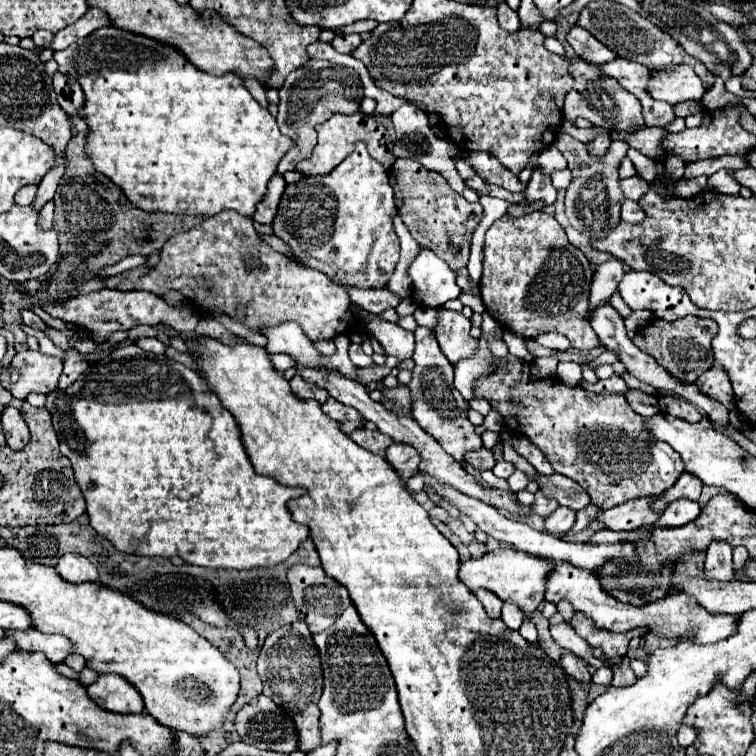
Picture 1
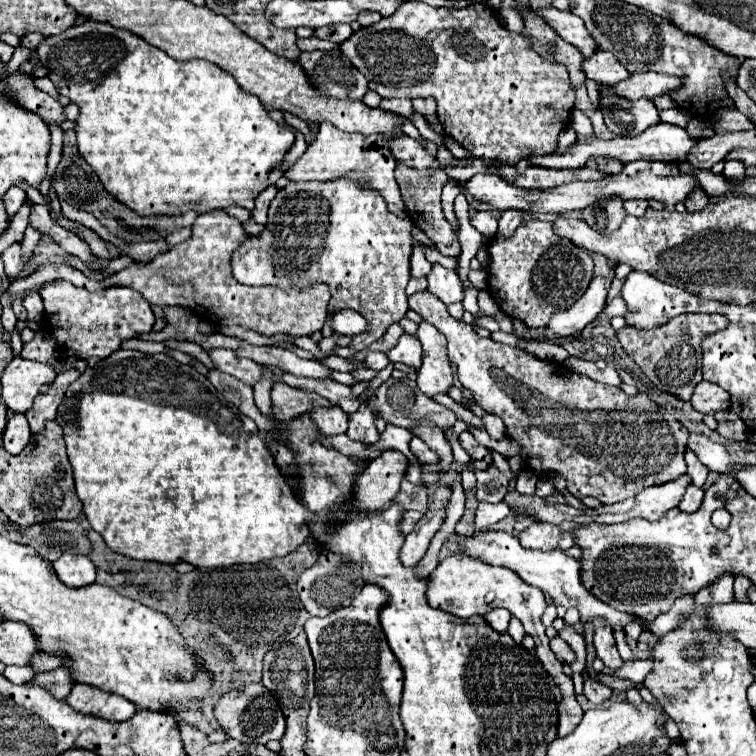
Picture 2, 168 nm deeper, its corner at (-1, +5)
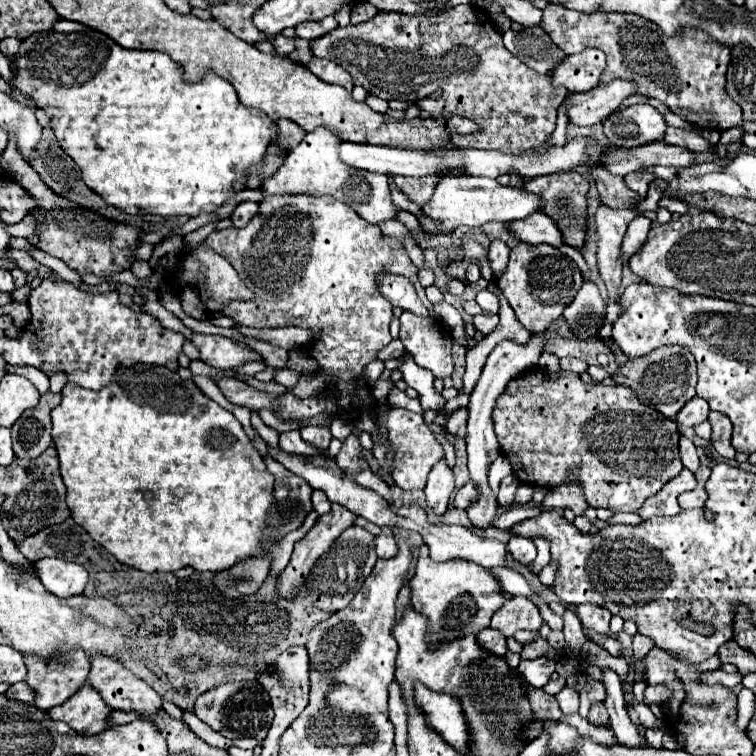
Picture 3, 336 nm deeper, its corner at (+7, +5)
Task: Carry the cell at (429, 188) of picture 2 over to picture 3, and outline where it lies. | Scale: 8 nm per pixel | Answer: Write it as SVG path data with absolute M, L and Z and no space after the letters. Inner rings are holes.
M395 176L395 184L401 192L405 192L417 206L423 206L429 202L435 186L437 186L437 176L421 176L421 178L405 178L405 176Z

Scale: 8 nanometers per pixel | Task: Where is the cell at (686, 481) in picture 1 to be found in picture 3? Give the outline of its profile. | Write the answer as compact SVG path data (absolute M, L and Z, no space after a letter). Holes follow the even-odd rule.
M685 436L679 438L679 456L681 456L681 462L683 462L685 468L689 468L691 472L697 472L699 458L697 458L693 442L689 438L685 438Z

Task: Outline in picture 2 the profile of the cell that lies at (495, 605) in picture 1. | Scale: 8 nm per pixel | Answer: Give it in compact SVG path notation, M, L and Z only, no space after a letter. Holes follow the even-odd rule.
M493 608L493 610L489 610L489 612L485 614L487 624L489 624L493 630L497 630L497 632L507 632L509 618L511 618L511 614L505 612L505 608L497 608L497 610Z

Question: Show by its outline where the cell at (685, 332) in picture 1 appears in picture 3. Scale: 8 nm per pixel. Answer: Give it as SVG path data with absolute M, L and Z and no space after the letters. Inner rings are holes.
M673 344L655 348L651 354L641 356L637 360L627 360L627 364L619 368L617 374L613 374L611 378L615 384L631 388L635 396L641 400L641 404L649 404L657 408L657 412L661 412L663 416L673 418L695 396L697 366L687 348Z

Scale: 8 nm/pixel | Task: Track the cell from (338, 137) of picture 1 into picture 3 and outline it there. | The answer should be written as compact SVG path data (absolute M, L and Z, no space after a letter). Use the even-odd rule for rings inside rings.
M317 128L305 134L303 142L287 154L285 162L277 168L277 172L263 182L261 186L263 194L265 196L271 194L333 196L335 200L343 200L345 204L349 204L363 220L369 220L371 224L395 218L387 176L345 166L339 160L339 144L341 140L337 138L337 134L329 132L327 128Z

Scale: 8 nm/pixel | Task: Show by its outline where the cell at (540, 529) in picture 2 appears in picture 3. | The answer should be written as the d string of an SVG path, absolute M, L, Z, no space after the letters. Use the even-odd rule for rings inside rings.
M511 536L509 544L507 544L507 552L521 564L529 564L535 560L537 556L537 550L535 550L535 544L533 540L529 538L523 538L523 536Z

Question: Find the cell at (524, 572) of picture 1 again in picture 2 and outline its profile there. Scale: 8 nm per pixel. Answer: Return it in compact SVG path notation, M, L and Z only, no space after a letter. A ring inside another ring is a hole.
M455 554L455 556L439 562L439 566L431 572L427 600L433 608L445 610L445 612L455 614L459 618L471 618L473 614L483 616L491 608L507 608L515 618L519 618L525 626L525 632L535 638L537 658L543 662L549 676L553 676L561 688L563 700L559 704L559 736L567 736L569 732L573 732L577 728L577 724L581 722L583 710L581 710L579 702L575 700L573 680L563 674L563 670L561 670L563 664L555 658L555 654L549 648L549 638L545 636L545 628L541 624L541 614L547 606L543 592L531 592L531 586L525 584L513 570L509 570L505 566L485 564L483 560L471 558L467 554Z

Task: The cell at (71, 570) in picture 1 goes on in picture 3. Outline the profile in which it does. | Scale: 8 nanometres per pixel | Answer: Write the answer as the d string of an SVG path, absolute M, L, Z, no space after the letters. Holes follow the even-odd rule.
M43 558L35 562L35 572L43 586L59 598L83 594L87 584L87 570L83 566L59 558Z

